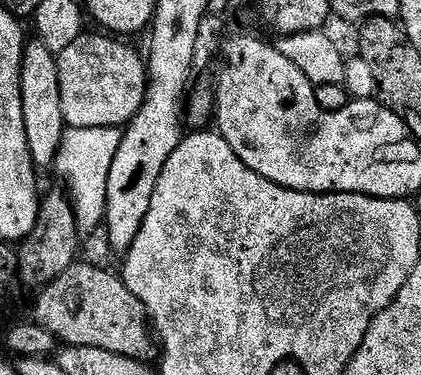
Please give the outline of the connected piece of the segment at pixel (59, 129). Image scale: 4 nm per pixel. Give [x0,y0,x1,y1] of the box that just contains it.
[20,41,68,168]

